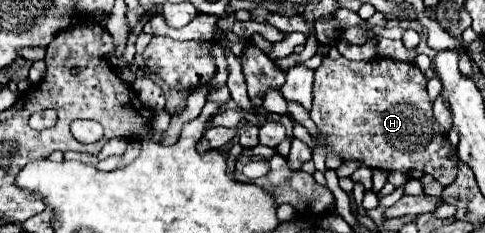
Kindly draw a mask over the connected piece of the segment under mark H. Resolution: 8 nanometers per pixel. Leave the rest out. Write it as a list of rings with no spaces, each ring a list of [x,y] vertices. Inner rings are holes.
[[[324,58],[322,64],[314,70],[314,106],[310,110],[310,118],[316,122],[322,136],[344,162],[358,160],[368,168],[378,168],[384,172],[406,174],[410,170],[422,170],[442,186],[450,186],[458,176],[458,156],[448,136],[438,128],[426,84],[428,78],[414,62],[402,62],[394,58],[374,58],[372,62]]]

